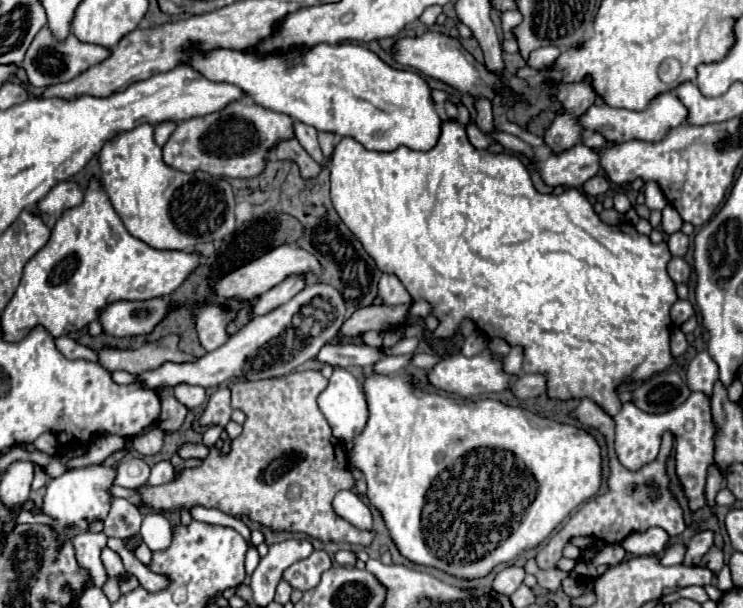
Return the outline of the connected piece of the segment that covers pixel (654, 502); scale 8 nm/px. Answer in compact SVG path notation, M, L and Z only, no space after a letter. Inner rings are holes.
M581 399L579 405L569 411L569 417L597 429L599 433L605 435L605 443L607 443L607 457L609 457L609 491L605 495L593 497L591 501L587 501L579 511L575 511L569 521L563 525L563 529L559 533L555 533L537 553L537 565L541 569L551 569L555 567L555 563L561 559L561 551L565 547L565 543L571 537L577 535L589 535L595 537L599 541L603 541L605 545L619 545L627 535L631 533L639 533L639 531L647 531L651 527L661 527L669 533L669 537L677 537L685 531L685 515L683 515L683 507L681 503L671 495L669 491L669 475L667 475L667 457L671 453L673 447L673 435L665 433L663 435L663 443L661 443L661 451L657 455L655 461L651 461L649 465L643 465L637 471L629 471L625 469L615 451L613 451L613 437L615 437L615 425L613 419L591 399Z

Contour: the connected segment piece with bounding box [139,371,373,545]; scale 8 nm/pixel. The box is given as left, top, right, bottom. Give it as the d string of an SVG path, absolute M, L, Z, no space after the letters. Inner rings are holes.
M295 371L265 381L237 381L231 387L231 407L245 411L245 423L243 433L233 439L229 455L219 455L211 447L201 467L185 469L177 473L175 481L161 487L139 487L139 499L155 511L203 505L227 515L247 515L277 531L299 531L319 541L369 545L373 533L353 529L331 507L335 493L353 489L355 479L345 467L345 443L333 437L317 409L317 393L325 389L325 381L319 371Z

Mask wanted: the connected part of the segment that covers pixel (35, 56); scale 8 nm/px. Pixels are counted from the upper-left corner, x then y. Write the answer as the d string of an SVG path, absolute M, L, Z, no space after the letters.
M43 27L37 33L37 37L33 39L33 43L31 43L31 47L29 47L29 51L27 51L25 59L23 59L23 69L25 69L27 79L29 79L31 85L49 87L49 85L57 85L57 83L65 83L65 81L75 79L77 75L81 75L89 67L105 61L109 55L111 55L111 51L107 47L83 43L73 33L69 33L65 41L59 41L49 31L49 27Z

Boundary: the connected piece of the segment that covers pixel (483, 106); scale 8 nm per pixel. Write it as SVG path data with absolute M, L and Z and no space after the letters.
M483 97L477 99L477 117L475 117L475 123L477 123L477 127L479 127L485 135L491 135L493 131L497 131L495 121L493 121L491 101L489 101L489 99L483 99Z

